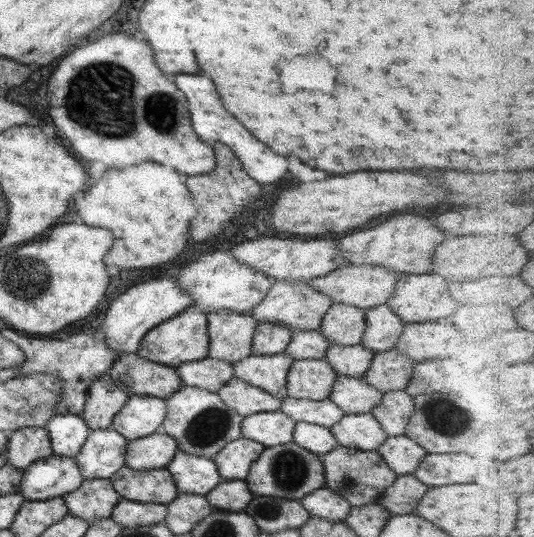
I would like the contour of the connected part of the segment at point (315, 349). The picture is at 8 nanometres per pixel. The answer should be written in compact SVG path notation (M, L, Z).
M318 330L294 331L283 352L293 360L322 360L329 345Z

